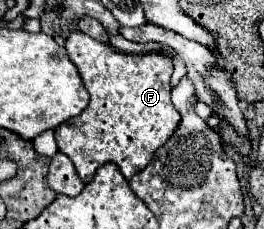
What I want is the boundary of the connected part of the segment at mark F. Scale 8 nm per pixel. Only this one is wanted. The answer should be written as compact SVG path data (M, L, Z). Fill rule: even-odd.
M79 30L69 34L65 48L91 94L91 102L83 114L55 128L59 150L71 158L85 184L91 182L95 170L107 162L117 164L121 174L129 180L153 160L155 152L169 140L181 120L171 104L169 78L173 74L173 60L159 52L117 52L109 44Z

